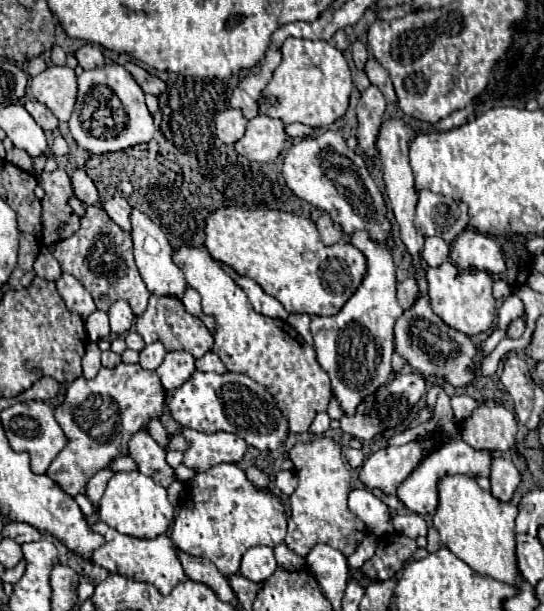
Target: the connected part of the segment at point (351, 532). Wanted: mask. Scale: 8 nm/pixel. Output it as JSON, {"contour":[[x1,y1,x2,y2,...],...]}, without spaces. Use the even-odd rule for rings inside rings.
{"contour":[[323,436,307,444,295,444,289,452,289,458,295,466,299,486,297,492,289,496,291,516,287,522,287,536,283,544,303,558,315,544,329,544,345,556,351,556,365,538,367,530,365,524,347,508,351,472,347,470,347,462,343,460,339,444]]}

